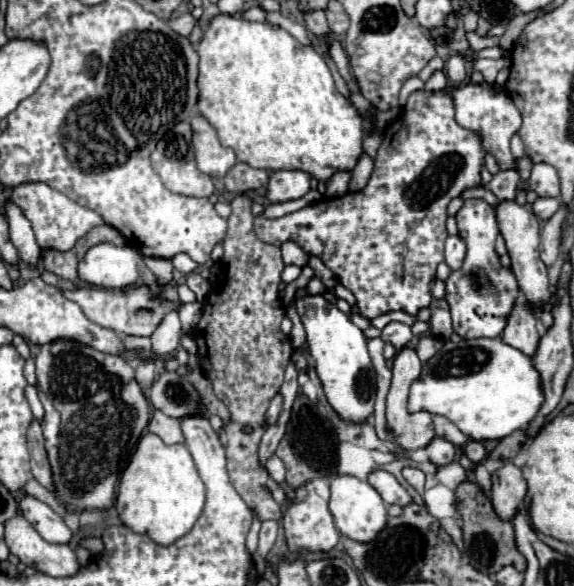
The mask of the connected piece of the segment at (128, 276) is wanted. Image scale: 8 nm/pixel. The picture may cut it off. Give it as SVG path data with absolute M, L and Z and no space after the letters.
M101 243L85 253L79 263L79 279L105 289L127 289L139 281L141 259L141 253L131 247Z

